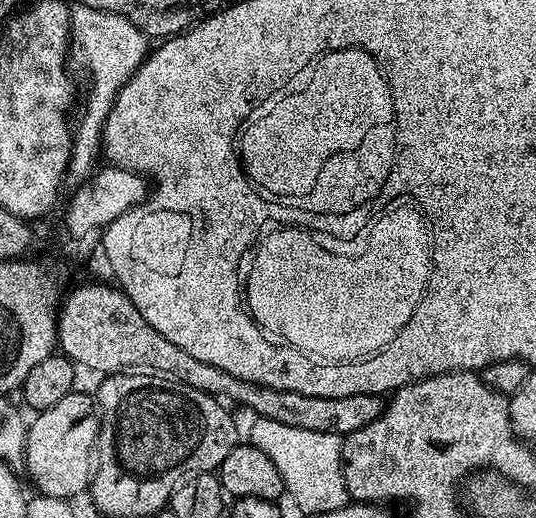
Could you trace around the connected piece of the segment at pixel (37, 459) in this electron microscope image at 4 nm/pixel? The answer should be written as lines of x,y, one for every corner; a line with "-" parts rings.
80,391
66,394
66,398
50,406
50,410
35,413
28,424
24,468
39,495
71,501
72,496
89,491
100,418
95,399

